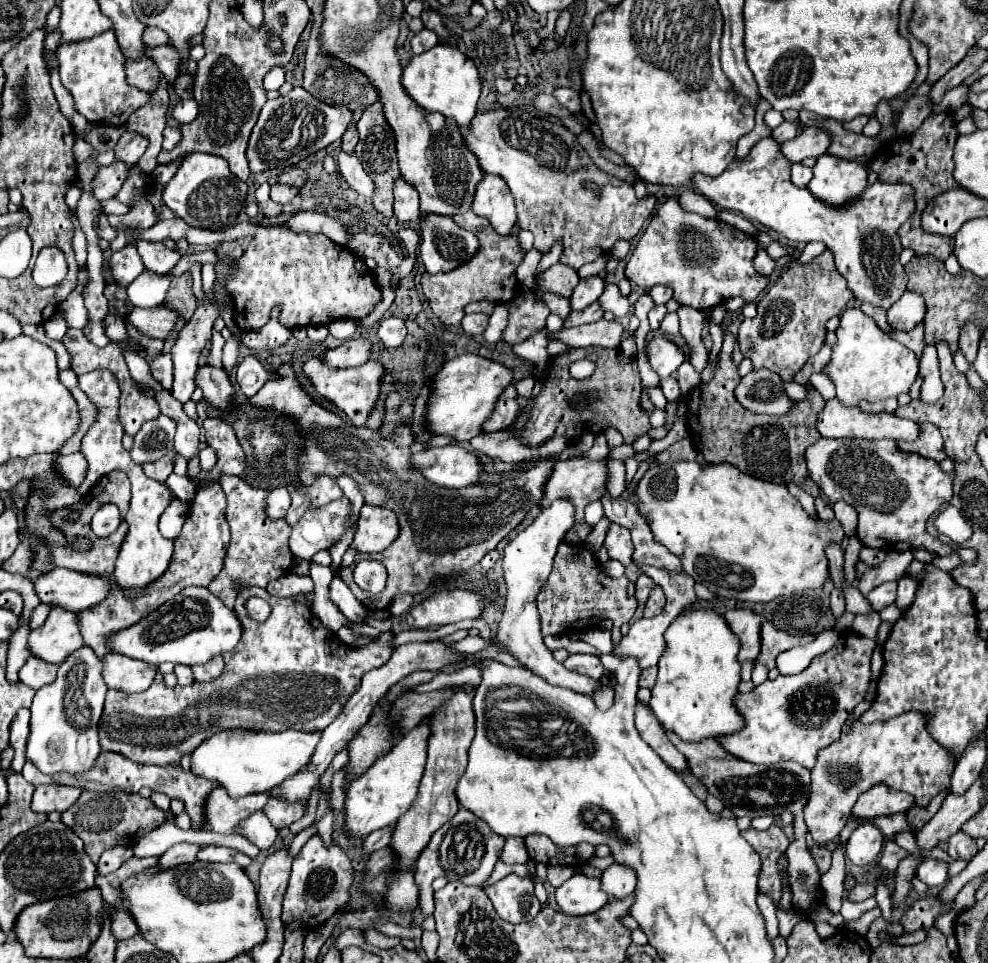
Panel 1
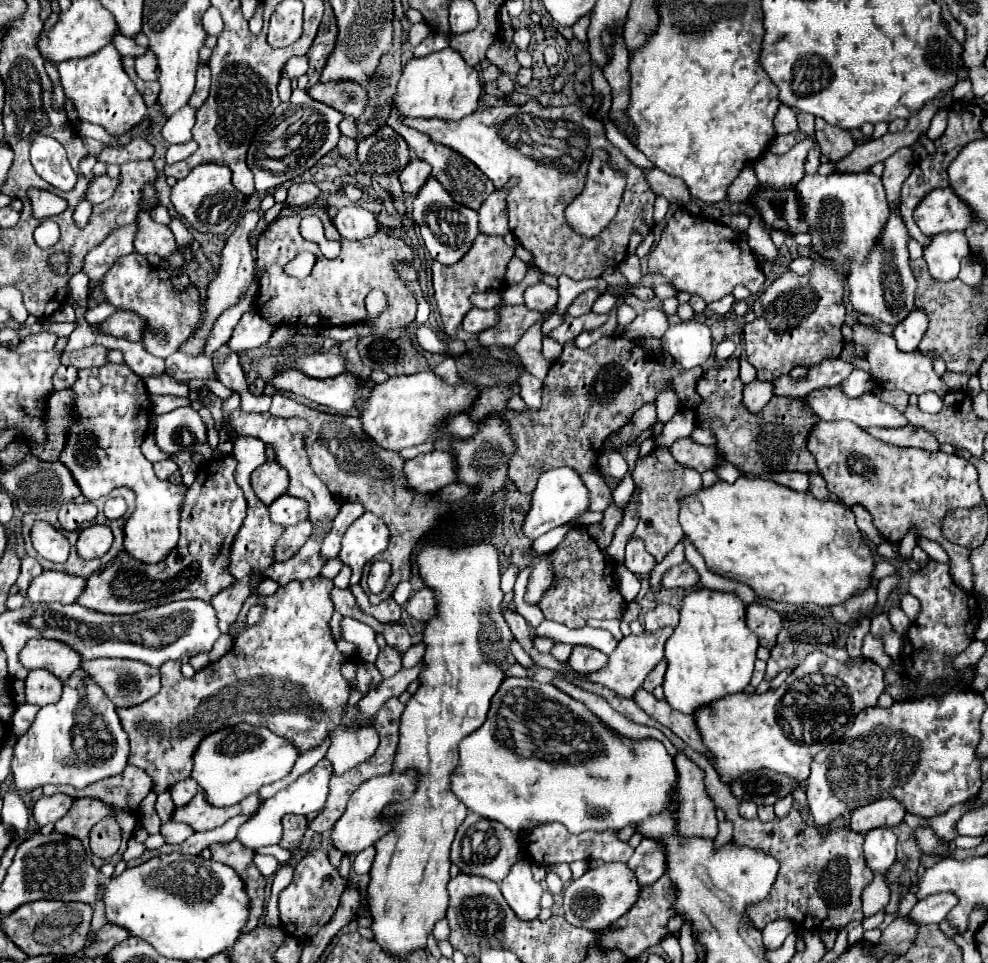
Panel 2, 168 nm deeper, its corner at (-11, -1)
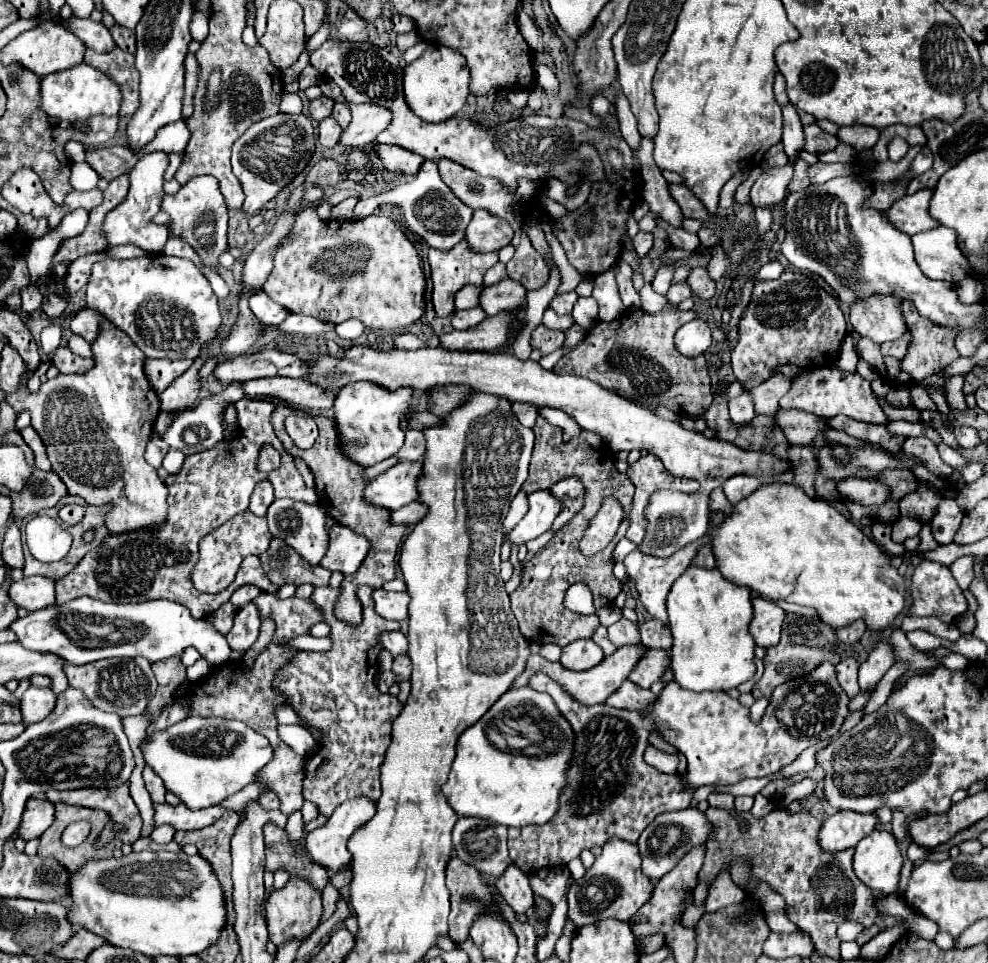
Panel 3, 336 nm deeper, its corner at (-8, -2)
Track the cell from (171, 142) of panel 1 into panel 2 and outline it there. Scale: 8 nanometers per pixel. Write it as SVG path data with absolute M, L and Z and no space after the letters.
M188 142L188 144L172 144L166 152L166 164L176 164L184 158L188 158L190 154L196 152L196 142Z

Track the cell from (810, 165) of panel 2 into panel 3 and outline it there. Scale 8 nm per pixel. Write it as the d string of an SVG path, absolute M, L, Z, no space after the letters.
M789 103L783 107L783 145L785 145L785 153L791 161L799 159L799 153L803 151L805 145L805 133L803 133L803 123L799 121L799 115L795 111L795 107Z

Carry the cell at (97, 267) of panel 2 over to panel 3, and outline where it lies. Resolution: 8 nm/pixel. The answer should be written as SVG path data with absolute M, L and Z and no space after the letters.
M97 251L97 253L89 253L89 255L85 255L85 257L75 259L75 261L69 265L69 271L67 271L67 277L65 277L67 291L69 291L69 293L75 293L75 291L79 291L81 287L85 287L87 281L89 281L93 263L97 263L97 261L105 259L105 257L107 257L105 251Z

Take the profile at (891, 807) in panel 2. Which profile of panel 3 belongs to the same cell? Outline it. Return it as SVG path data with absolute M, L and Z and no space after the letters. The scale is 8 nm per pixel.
M837 811L833 817L827 817L819 831L819 843L825 851L843 851L855 847L863 837L867 837L873 829L877 829L879 819L873 813L853 813L853 811Z

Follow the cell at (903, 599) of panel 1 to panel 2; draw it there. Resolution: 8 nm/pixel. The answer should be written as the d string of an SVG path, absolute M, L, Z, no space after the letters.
M904 594L900 606L902 606L902 610L906 612L906 616L908 616L912 622L918 618L918 614L920 614L920 602L918 602L912 594Z

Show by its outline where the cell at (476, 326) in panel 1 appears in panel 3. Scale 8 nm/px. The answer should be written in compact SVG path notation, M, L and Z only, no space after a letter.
M481 307L467 309L467 311L455 311L451 317L451 325L453 325L453 329L471 329L471 327L479 325L485 317L487 315Z

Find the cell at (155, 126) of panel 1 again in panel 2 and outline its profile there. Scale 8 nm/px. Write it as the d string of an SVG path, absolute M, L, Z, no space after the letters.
M152 50L146 52L146 56L138 56L136 60L136 72L142 80L156 80L158 78L158 64L156 64L156 56Z

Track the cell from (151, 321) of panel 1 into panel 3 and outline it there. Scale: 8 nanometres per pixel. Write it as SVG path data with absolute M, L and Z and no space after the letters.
M83 307L75 319L71 321L71 331L75 335L81 335L87 343L93 343L97 339L97 331L101 331L101 325L105 321L105 315L97 313L95 309Z

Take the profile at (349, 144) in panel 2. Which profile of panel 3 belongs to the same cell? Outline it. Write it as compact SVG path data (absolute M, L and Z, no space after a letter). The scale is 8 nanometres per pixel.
M333 117L323 119L323 121L317 125L317 131L319 131L319 143L321 143L323 147L329 147L329 149L337 145L337 141L339 141L339 137L341 137L341 133L343 133L343 129L337 125L337 121L335 121Z

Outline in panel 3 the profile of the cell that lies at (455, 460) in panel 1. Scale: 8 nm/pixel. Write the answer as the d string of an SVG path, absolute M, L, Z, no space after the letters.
M401 461L369 481L365 489L365 499L371 505L395 511L411 501L417 501L419 479L421 461Z

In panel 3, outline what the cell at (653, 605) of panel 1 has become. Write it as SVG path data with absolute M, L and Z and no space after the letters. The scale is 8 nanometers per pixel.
M649 619L643 625L639 625L639 633L641 633L641 643L645 647L669 651L669 647L671 647L669 623L663 623L663 621L657 621L657 619Z

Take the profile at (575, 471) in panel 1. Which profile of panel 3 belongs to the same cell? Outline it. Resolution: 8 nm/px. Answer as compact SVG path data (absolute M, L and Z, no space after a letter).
M549 489L529 493L527 501L529 501L529 511L509 535L509 539L515 541L517 545L543 535L547 529L551 529L557 513L561 513L561 499L555 497Z

